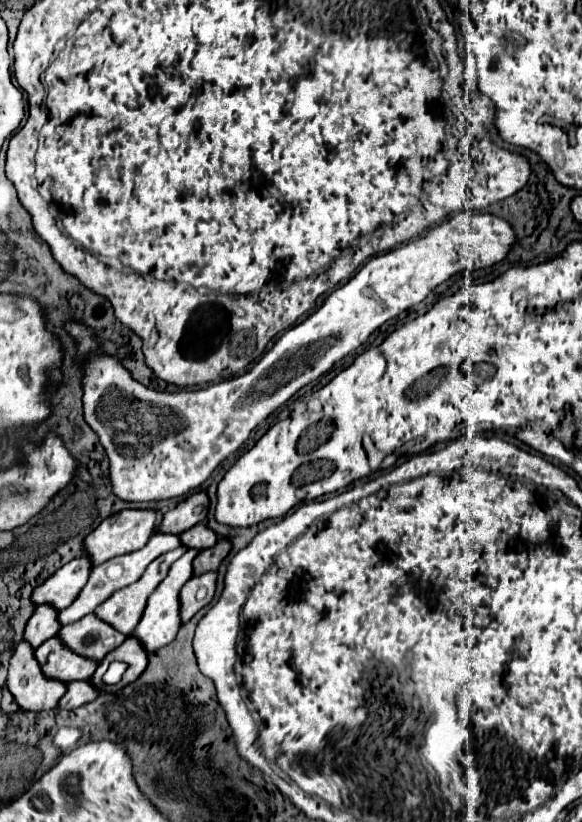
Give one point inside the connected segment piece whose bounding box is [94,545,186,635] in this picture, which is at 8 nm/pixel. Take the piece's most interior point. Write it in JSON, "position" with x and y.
{"position":[123,610]}

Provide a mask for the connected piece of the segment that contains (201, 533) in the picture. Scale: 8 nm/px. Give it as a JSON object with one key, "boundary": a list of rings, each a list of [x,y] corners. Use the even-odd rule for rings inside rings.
{"boundary":[[[198,523],[198,525],[194,525],[192,529],[188,529],[188,531],[184,531],[182,535],[180,535],[180,539],[182,539],[182,545],[186,545],[186,547],[190,547],[190,549],[208,549],[208,547],[212,547],[214,543],[216,543],[216,539],[218,539],[218,535],[210,529],[210,527],[206,527],[204,523]]]}

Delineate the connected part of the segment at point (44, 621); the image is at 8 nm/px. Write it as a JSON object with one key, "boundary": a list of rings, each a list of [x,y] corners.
{"boundary":[[[42,605],[42,607],[36,607],[34,615],[30,617],[28,625],[26,625],[26,631],[24,631],[24,639],[32,645],[32,647],[38,647],[42,645],[46,639],[54,637],[58,633],[58,627],[62,627],[58,623],[58,609],[56,607],[50,607],[50,605]]]}

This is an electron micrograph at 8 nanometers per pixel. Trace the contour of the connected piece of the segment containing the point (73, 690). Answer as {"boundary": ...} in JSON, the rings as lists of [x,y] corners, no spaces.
{"boundary":[[[86,679],[86,681],[82,681],[82,683],[68,683],[68,691],[66,691],[66,695],[62,697],[60,707],[76,709],[76,707],[80,707],[80,705],[84,705],[84,703],[94,701],[98,695],[100,695],[100,689],[90,687],[90,679]]]}

